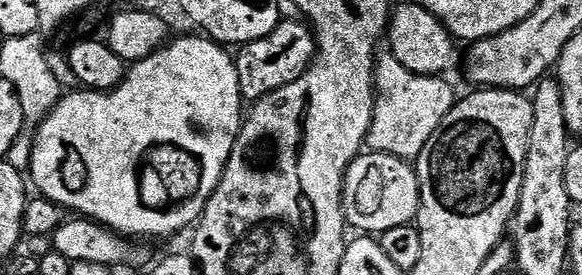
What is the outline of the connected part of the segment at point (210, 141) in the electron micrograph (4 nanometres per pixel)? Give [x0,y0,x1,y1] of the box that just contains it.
[28,34,244,240]

